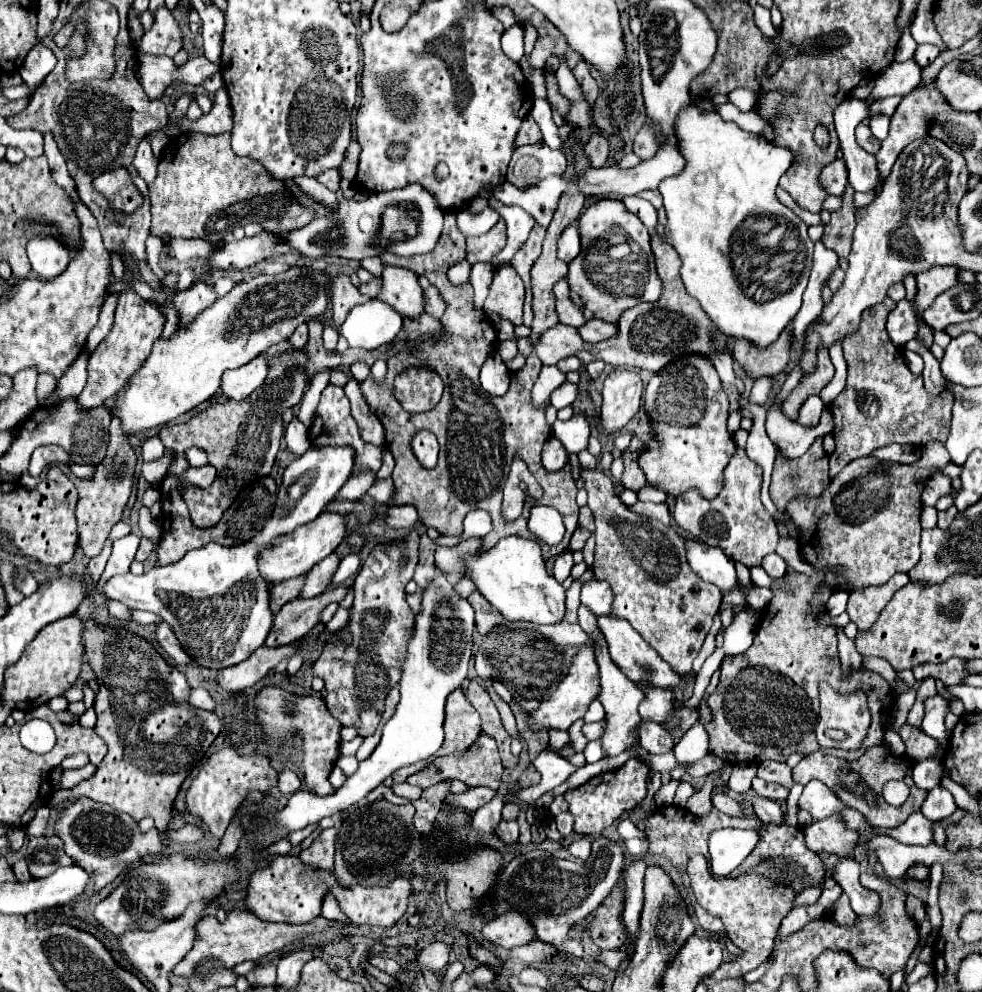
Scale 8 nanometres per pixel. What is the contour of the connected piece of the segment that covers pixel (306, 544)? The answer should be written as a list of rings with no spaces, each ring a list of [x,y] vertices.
[[[321,512],[321,516],[311,520],[307,526],[299,526],[299,528],[295,528],[295,532],[275,538],[267,548],[263,548],[259,554],[259,574],[267,584],[277,584],[281,580],[303,576],[319,560],[327,558],[345,540],[345,534],[347,534],[347,530],[345,530],[343,516]]]

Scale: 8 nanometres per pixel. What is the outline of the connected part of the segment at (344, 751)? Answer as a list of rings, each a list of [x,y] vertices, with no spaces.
[[[357,736],[351,741],[344,742],[340,746],[340,757],[355,755],[364,738]]]

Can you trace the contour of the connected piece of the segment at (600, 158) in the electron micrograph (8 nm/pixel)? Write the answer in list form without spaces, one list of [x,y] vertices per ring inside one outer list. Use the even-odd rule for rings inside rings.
[[[593,134],[585,146],[585,156],[589,158],[591,166],[595,166],[595,168],[605,166],[607,154],[609,154],[609,142],[601,134]]]

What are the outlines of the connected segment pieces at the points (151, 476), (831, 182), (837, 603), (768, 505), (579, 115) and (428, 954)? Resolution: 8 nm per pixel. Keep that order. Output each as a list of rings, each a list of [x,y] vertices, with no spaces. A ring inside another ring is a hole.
[[[165,452],[159,460],[143,462],[143,466],[141,466],[141,476],[143,476],[149,484],[153,484],[153,482],[161,482],[161,480],[165,478],[165,474],[167,474],[169,464],[171,464],[171,454]]]
[[[835,160],[827,164],[819,174],[819,182],[827,194],[841,196],[847,186],[847,168],[843,168],[843,160]]]
[[[843,590],[833,592],[831,598],[829,598],[829,602],[827,602],[827,614],[829,616],[839,616],[841,612],[845,612],[847,598],[849,598],[849,592],[843,592]]]
[[[740,398],[738,403],[742,403],[743,408],[753,412],[753,428],[749,430],[745,452],[747,452],[747,456],[753,462],[757,462],[763,468],[761,501],[772,517],[774,517],[777,507],[770,498],[769,486],[771,483],[771,472],[773,472],[773,462],[775,462],[775,446],[771,444],[769,436],[765,434],[765,414],[767,414],[767,410],[763,406],[748,403],[744,398]]]
[[[586,101],[571,102],[571,108],[565,117],[565,121],[577,125],[580,128],[588,128],[592,123],[593,106]]]
[[[431,942],[429,946],[425,946],[417,960],[413,964],[407,964],[405,968],[407,970],[415,970],[419,972],[423,966],[429,968],[429,970],[443,970],[447,966],[447,960],[449,960],[449,952],[451,952],[451,944],[445,944],[445,942]]]

